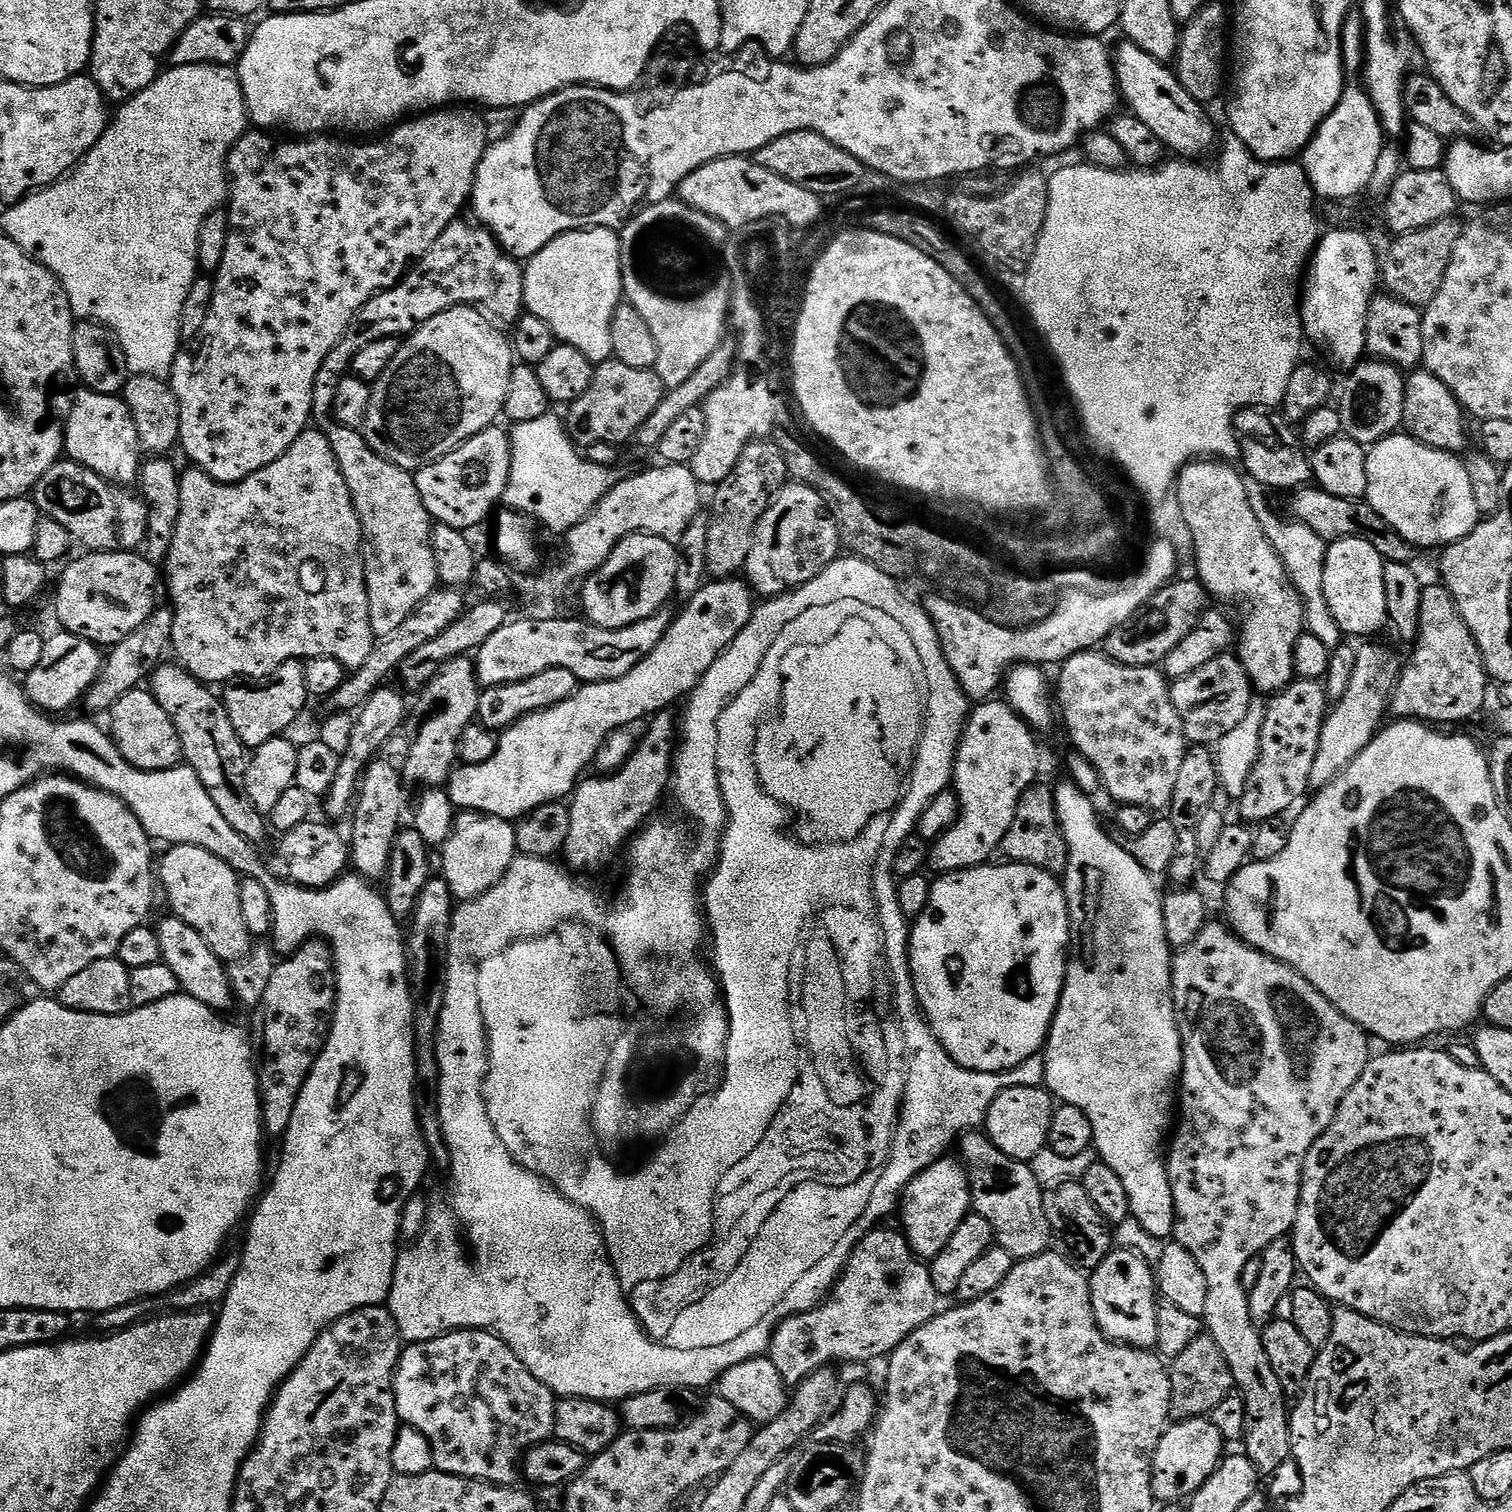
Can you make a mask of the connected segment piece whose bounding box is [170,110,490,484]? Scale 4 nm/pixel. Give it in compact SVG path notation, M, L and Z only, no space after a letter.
M433 110L415 118L397 123L387 133L385 140L376 140L373 144L347 144L344 138L333 138L328 134L317 134L311 138L288 138L285 144L276 144L264 130L248 130L240 141L228 152L226 171L228 174L228 237L226 254L222 254L222 266L214 274L212 301L206 322L190 346L177 352L172 364L170 383L180 403L180 443L179 447L189 456L191 463L201 468L210 478L223 484L237 484L250 474L270 466L305 432L312 420L312 399L314 398L314 378L326 354L338 346L342 334L350 326L354 314L370 302L380 292L393 288L404 279L406 273L417 260L421 260L438 242L453 220L465 211L476 181L476 171L484 156L484 149L490 143L484 124L472 110Z

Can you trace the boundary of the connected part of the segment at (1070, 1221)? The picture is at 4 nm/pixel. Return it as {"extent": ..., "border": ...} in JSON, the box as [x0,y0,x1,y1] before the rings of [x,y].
{"extent":[1044,1179,1114,1270],"border":[[[1075,1179],[1051,1185],[1044,1194],[1046,1222],[1050,1222],[1050,1230],[1055,1247],[1081,1270],[1097,1268],[1114,1248],[1114,1232],[1106,1218],[1098,1214],[1098,1206],[1090,1202],[1083,1183]]]}

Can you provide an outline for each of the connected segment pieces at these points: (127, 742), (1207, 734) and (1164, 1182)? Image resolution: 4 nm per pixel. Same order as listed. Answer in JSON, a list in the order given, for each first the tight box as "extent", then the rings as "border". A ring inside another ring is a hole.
[{"extent":[110,686,182,772],"border":[[[141,686],[122,694],[110,713],[112,741],[118,746],[122,758],[143,772],[164,772],[167,768],[175,768],[182,760],[182,742],[178,738],[178,730],[174,730],[174,722],[166,715],[166,710],[158,706],[151,691]]]},{"extent":[1171,654,1254,746],"border":[[[1225,654],[1212,661],[1206,662],[1194,674],[1186,674],[1186,678],[1171,681],[1172,701],[1182,718],[1184,733],[1192,746],[1214,746],[1250,710],[1254,703],[1254,689],[1252,680],[1246,674],[1239,655]]]},{"extent":[1043,782,1184,1241],"border":[[[1071,782],[1055,785],[1056,813],[1062,826],[1062,834],[1066,838],[1068,847],[1068,865],[1062,873],[1062,883],[1064,893],[1068,899],[1068,913],[1070,914],[1070,930],[1072,938],[1070,941],[1070,951],[1068,953],[1068,972],[1064,975],[1064,989],[1060,995],[1060,1001],[1056,1007],[1056,1016],[1052,1019],[1052,1028],[1048,1031],[1048,1043],[1043,1049],[1044,1057],[1044,1084],[1053,1097],[1060,1104],[1073,1104],[1078,1106],[1090,1118],[1092,1127],[1092,1142],[1099,1159],[1118,1178],[1122,1178],[1122,1183],[1126,1186],[1126,1195],[1130,1197],[1131,1216],[1147,1230],[1154,1234],[1154,1238],[1167,1241],[1176,1230],[1176,1211],[1174,1210],[1174,1194],[1170,1190],[1168,1181],[1168,1165],[1166,1163],[1166,1137],[1174,1124],[1174,1105],[1178,1100],[1178,1081],[1182,1076],[1184,1067],[1184,1043],[1180,1040],[1180,1027],[1176,1021],[1176,1007],[1172,997],[1172,957],[1174,949],[1166,938],[1166,926],[1162,918],[1161,889],[1156,889],[1157,881],[1128,852],[1123,843],[1111,840],[1104,833],[1104,828],[1100,825],[1100,816],[1096,813],[1096,808],[1092,805],[1093,797],[1081,790],[1078,785]]]}]

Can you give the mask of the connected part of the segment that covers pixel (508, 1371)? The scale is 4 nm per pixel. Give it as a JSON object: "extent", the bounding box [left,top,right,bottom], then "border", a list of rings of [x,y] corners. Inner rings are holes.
{"extent":[396,1328,557,1486],"border":[[[461,1328],[455,1332],[445,1332],[443,1336],[433,1340],[408,1344],[401,1351],[400,1364],[396,1367],[396,1409],[401,1421],[407,1427],[418,1430],[430,1442],[435,1471],[464,1476],[468,1480],[482,1480],[485,1484],[512,1486],[517,1483],[516,1476],[518,1480],[518,1469],[521,1467],[524,1453],[529,1452],[536,1444],[553,1439],[554,1410],[557,1399],[555,1392],[551,1392],[542,1382],[538,1382],[538,1378],[534,1378],[534,1374],[530,1374],[530,1370],[522,1366],[518,1354],[514,1354],[514,1350],[506,1346],[502,1337],[496,1335],[495,1332],[486,1332],[482,1328]]]}

